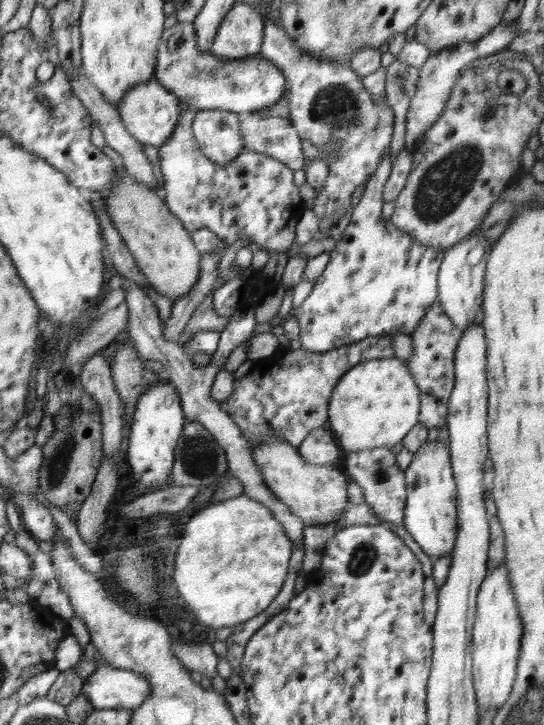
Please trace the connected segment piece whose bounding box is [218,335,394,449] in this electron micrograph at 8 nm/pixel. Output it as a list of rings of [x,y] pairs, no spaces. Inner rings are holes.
[[[383,335],[339,346],[326,352],[314,352],[300,347],[284,349],[272,358],[258,359],[247,376],[234,382],[234,390],[226,400],[218,401],[220,409],[228,413],[238,425],[248,444],[254,446],[262,437],[276,434],[290,445],[298,446],[314,428],[328,421],[328,402],[332,390],[353,366],[374,359],[394,357],[392,337]]]

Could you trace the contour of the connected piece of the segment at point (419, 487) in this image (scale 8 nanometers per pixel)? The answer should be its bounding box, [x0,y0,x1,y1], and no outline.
[404,439,457,560]

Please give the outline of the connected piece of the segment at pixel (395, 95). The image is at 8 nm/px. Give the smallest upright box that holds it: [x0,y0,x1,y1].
[384,59,420,165]

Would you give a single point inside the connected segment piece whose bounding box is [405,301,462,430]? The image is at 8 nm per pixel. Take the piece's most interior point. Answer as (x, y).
(435, 340)

